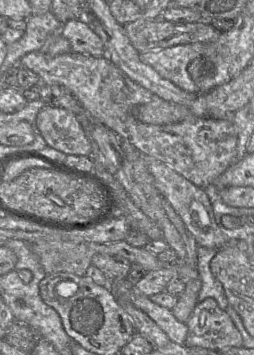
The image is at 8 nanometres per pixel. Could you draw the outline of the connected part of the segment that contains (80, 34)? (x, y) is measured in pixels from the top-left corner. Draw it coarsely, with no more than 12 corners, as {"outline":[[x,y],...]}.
{"outline":[[86,16],[67,21],[59,32],[72,52],[106,55]]}

